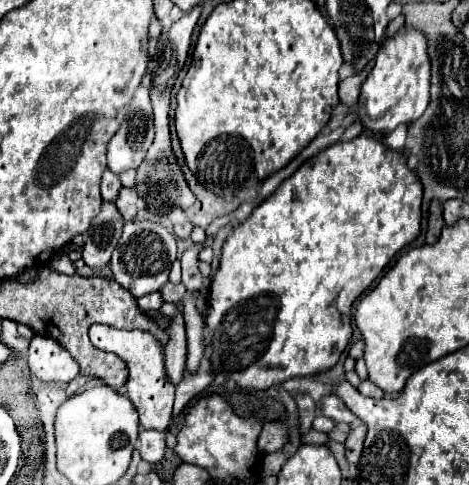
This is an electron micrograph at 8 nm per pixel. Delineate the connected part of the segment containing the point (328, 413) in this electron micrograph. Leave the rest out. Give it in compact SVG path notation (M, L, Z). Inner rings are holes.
M327 395L327 397L323 397L321 399L321 405L319 405L319 411L325 415L325 417L329 417L329 419L333 419L335 423L347 423L347 425L351 425L351 423L355 423L355 415L345 407L345 403L337 397L337 395Z

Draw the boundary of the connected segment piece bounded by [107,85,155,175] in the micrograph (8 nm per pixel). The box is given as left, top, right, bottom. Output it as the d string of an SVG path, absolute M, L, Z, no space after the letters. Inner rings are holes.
M139 85L129 103L125 121L107 145L107 167L117 175L125 169L137 169L149 145L153 143L153 135L155 131L149 89Z

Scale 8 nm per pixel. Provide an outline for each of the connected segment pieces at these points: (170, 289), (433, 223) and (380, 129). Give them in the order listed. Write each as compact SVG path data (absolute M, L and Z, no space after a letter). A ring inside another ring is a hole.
M167 283L167 287L161 291L161 295L165 297L165 301L171 301L171 303L179 303L183 297L185 297L187 289L183 283L175 285L175 283Z
M439 199L431 201L429 207L429 227L427 227L427 243L435 243L441 235L445 221L443 221L443 205Z
M401 29L387 37L381 45L375 67L369 71L361 85L359 97L359 121L377 135L391 133L397 125L419 119L429 105L429 75L431 63L427 53L427 39L423 31Z

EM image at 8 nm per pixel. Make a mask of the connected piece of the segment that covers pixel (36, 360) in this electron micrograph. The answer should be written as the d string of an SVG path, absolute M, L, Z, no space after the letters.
M35 335L29 345L29 369L43 383L67 385L79 373L79 365L57 341Z

